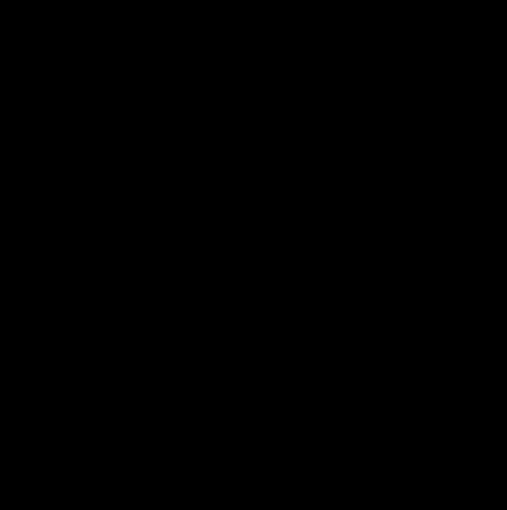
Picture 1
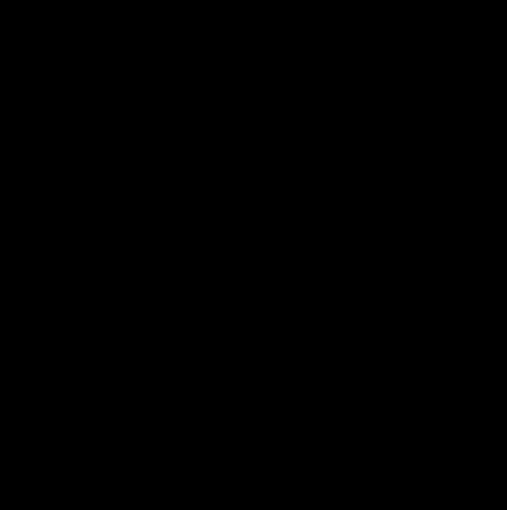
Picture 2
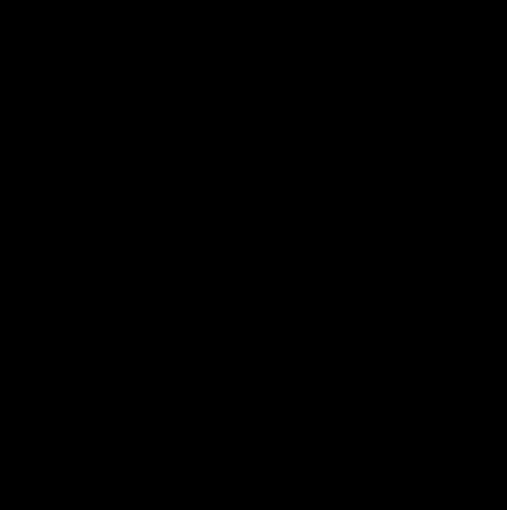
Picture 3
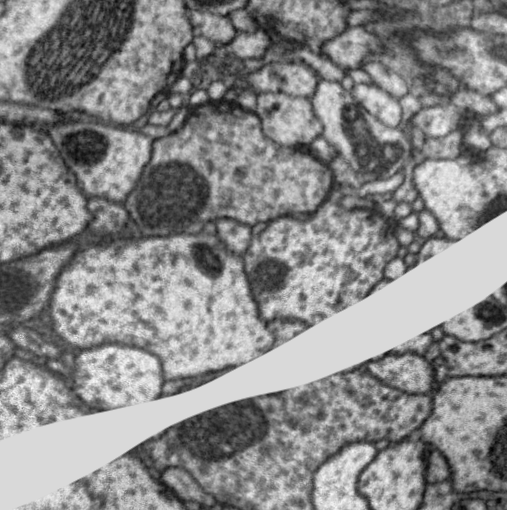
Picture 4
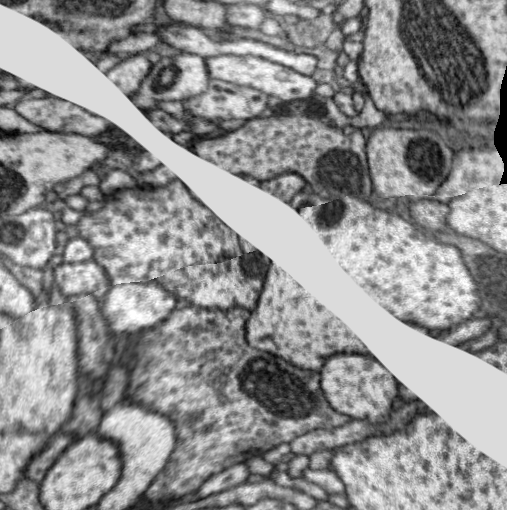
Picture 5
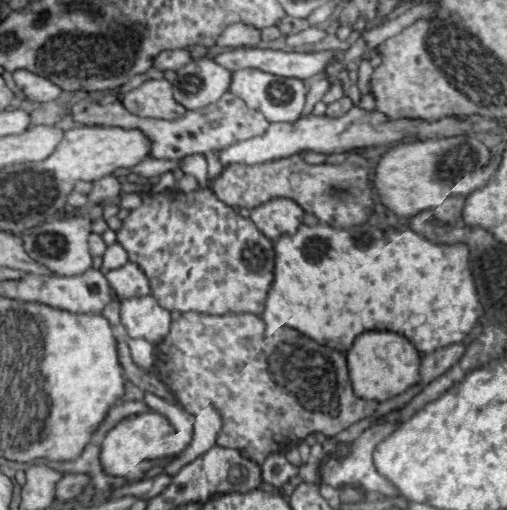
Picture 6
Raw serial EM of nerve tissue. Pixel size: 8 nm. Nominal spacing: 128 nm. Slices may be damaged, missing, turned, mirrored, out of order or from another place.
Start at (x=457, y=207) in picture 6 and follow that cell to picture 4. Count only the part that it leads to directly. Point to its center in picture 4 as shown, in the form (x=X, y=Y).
(x=107, y=219)

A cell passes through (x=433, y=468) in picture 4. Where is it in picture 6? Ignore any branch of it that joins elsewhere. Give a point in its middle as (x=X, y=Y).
(x=122, y=411)

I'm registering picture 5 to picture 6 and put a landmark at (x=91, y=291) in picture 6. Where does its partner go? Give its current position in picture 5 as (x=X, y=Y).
(x=42, y=289)

